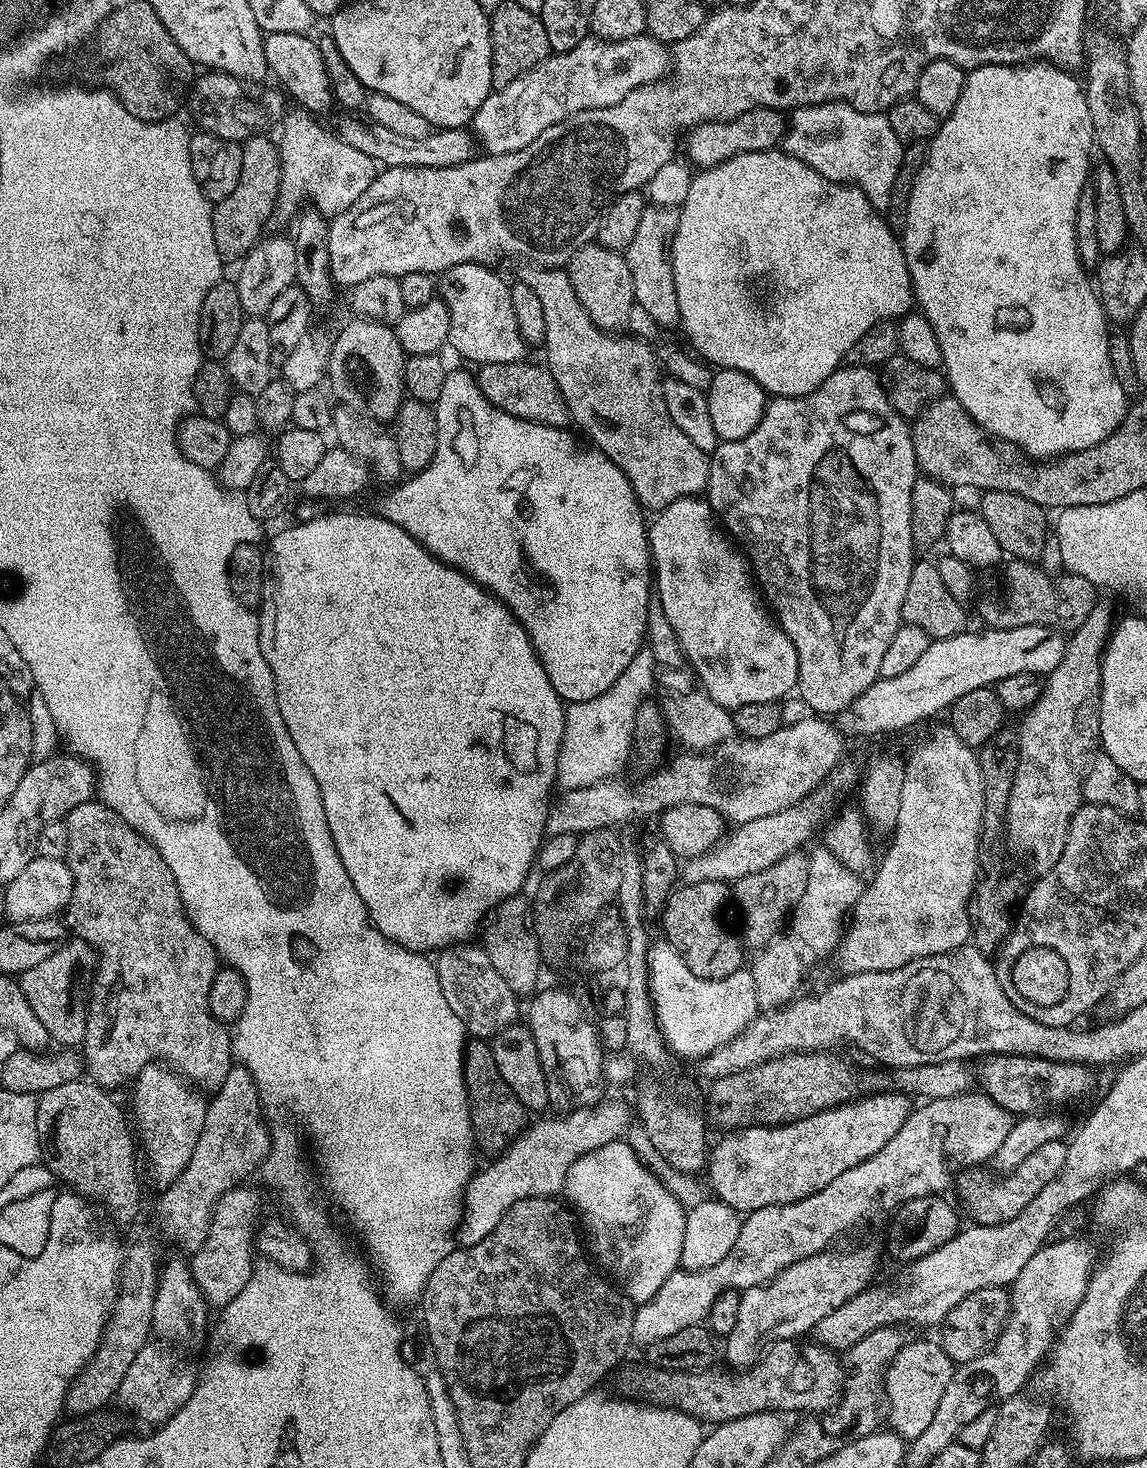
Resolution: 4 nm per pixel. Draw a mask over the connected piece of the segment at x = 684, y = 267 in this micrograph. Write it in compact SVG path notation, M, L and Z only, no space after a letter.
M783 150L742 154L713 168L697 171L692 178L690 194L686 194L686 202L680 205L678 211L680 221L678 234L674 234L672 243L672 265L682 329L692 339L693 346L697 348L695 351L709 365L742 371L757 380L764 391L773 397L810 394L845 363L850 346L854 346L854 342L858 342L870 326L883 320L895 321L913 311L912 279L906 266L904 245L901 237L892 233L891 226L884 221L885 217L876 211L860 188L828 180L806 166L806 162Z

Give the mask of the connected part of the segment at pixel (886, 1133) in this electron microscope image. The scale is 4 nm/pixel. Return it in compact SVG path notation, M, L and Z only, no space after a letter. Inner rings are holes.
M889 1090L787 1124L745 1126L729 1131L711 1149L706 1165L707 1183L722 1203L732 1205L741 1214L760 1210L762 1206L798 1202L815 1192L823 1193L831 1189L838 1174L846 1174L850 1166L876 1156L902 1130L910 1111L908 1104L909 1097L904 1093Z

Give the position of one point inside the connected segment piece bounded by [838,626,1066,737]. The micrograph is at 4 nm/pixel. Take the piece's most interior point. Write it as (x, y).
(950, 667)

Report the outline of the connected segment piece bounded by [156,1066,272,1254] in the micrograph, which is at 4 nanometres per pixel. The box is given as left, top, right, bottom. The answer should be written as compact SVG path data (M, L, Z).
M233 1066L226 1074L226 1082L211 1093L206 1110L206 1122L202 1126L202 1134L198 1134L198 1146L194 1146L194 1154L190 1154L190 1162L186 1162L186 1170L178 1174L173 1184L159 1193L160 1201L156 1204L156 1228L172 1244L181 1244L195 1254L206 1242L212 1211L216 1208L218 1198L226 1194L226 1190L241 1187L252 1171L259 1169L272 1148L272 1137L260 1107L260 1095L252 1073L242 1066Z

